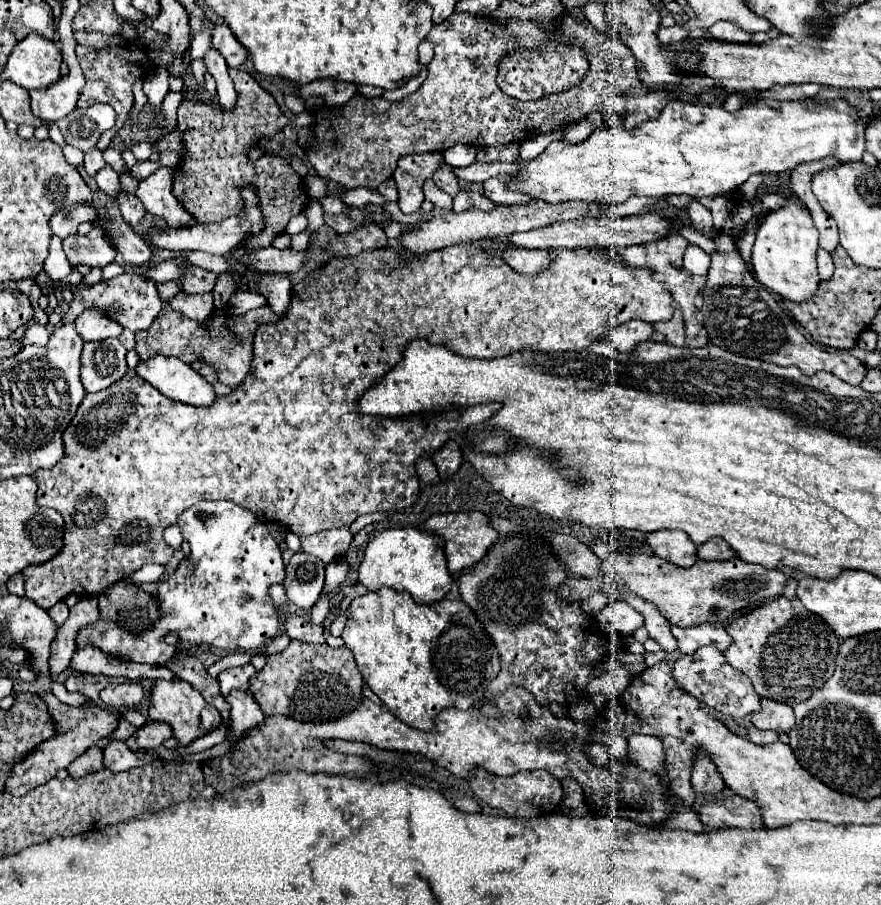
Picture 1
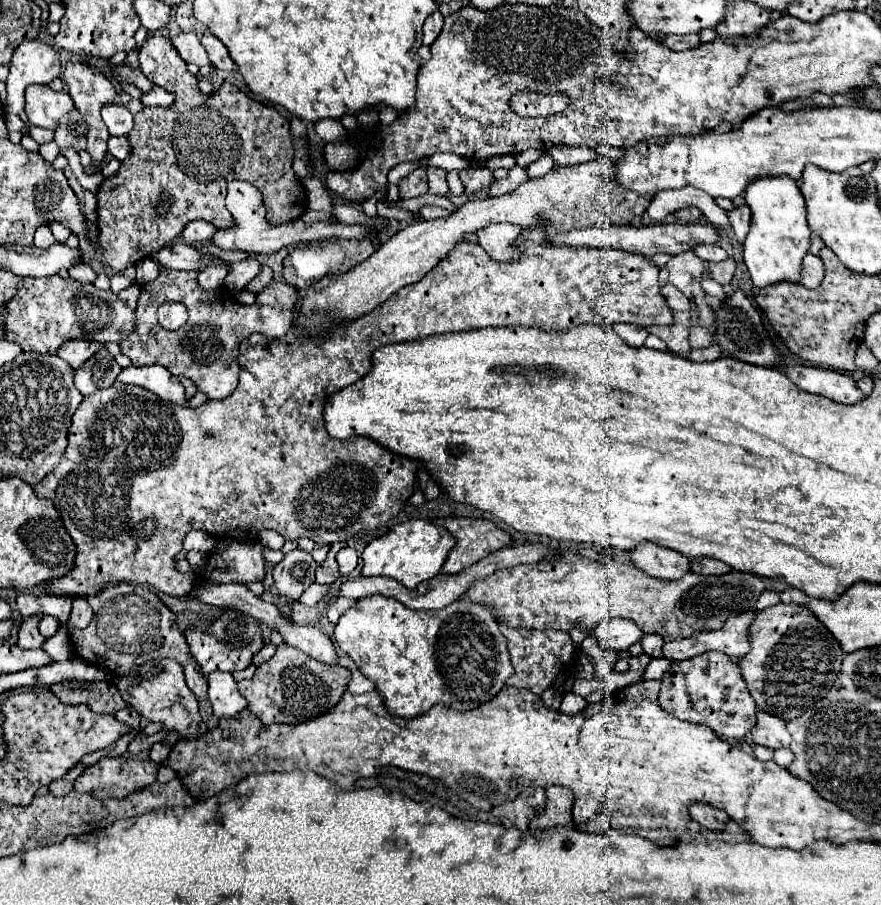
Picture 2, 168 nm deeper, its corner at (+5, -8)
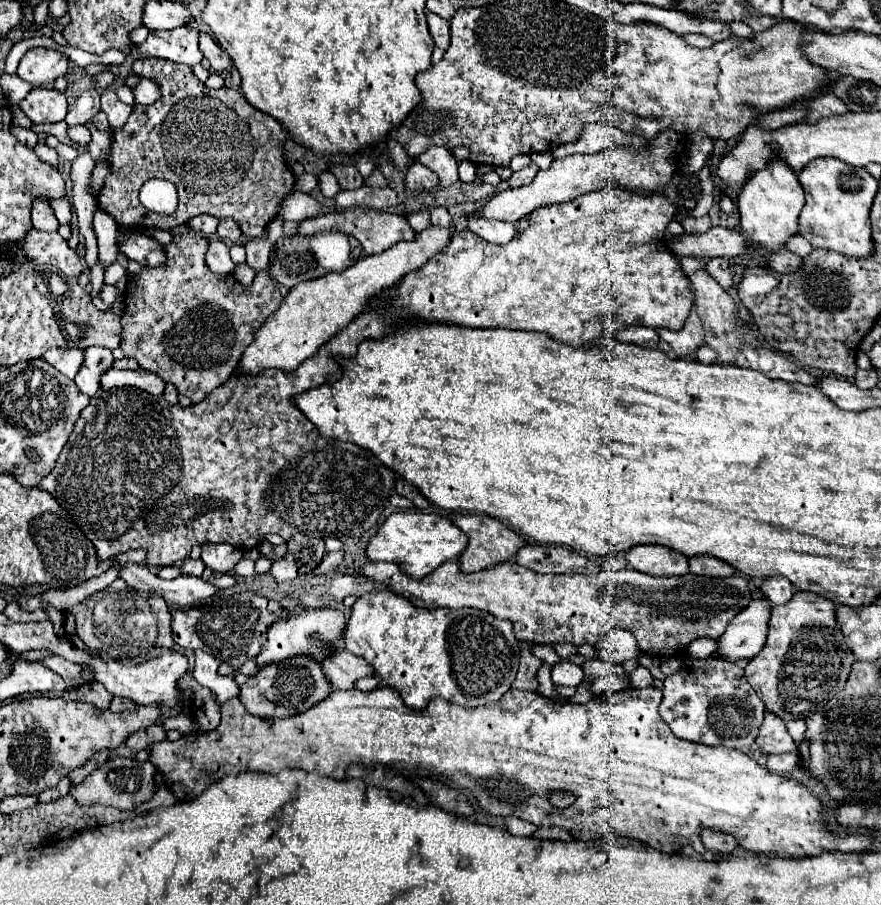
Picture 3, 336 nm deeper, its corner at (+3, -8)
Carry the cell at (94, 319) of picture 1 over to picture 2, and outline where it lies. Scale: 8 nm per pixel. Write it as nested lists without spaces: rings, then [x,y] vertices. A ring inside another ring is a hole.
[[[75,339],[71,343],[65,343],[63,347],[59,347],[57,357],[61,357],[63,361],[67,361],[73,369],[81,367],[85,363],[87,357],[91,357],[95,351],[99,351],[103,345],[101,343],[83,343],[83,339]]]

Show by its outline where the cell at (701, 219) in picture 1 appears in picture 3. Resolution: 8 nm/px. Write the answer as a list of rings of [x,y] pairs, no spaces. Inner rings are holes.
[[[721,257],[707,259],[705,269],[709,271],[709,275],[711,275],[723,289],[729,289],[729,287],[731,287],[733,275],[731,275],[731,267],[729,267],[729,261],[727,261],[727,259],[721,259]]]

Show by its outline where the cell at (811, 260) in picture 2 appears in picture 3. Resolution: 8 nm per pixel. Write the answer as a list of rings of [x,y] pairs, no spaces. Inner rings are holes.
[[[781,249],[779,253],[773,253],[773,257],[769,261],[771,261],[769,267],[773,271],[777,271],[777,273],[795,273],[801,267],[801,257],[791,253],[791,251],[787,251],[787,249],[785,251]]]

